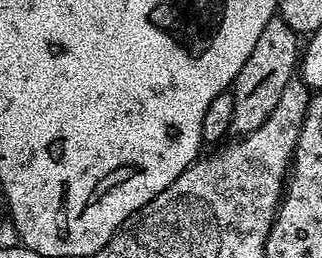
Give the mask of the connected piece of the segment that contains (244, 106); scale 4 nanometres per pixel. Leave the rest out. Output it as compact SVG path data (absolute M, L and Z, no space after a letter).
M280 18L270 20L268 26L264 26L260 39L256 41L252 54L248 54L248 62L244 62L240 74L236 74L234 79L231 133L244 137L264 124L268 114L272 114L272 110L276 108L276 102L280 102L284 86L288 86L290 81L295 79L299 64L299 33L292 31Z

